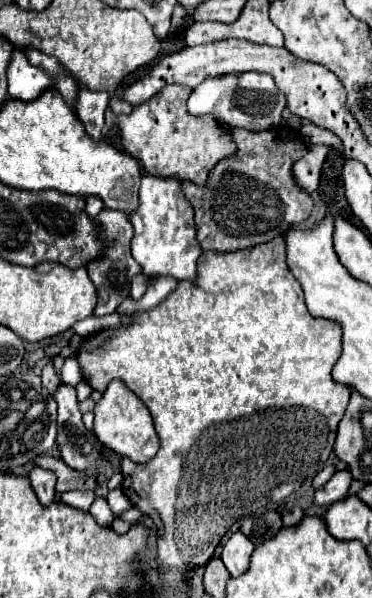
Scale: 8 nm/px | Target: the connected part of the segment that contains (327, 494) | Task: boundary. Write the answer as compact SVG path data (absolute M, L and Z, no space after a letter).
M339 470L335 472L335 476L315 492L315 504L319 506L329 506L333 502L339 502L347 496L349 486L353 482L353 476L349 470Z

